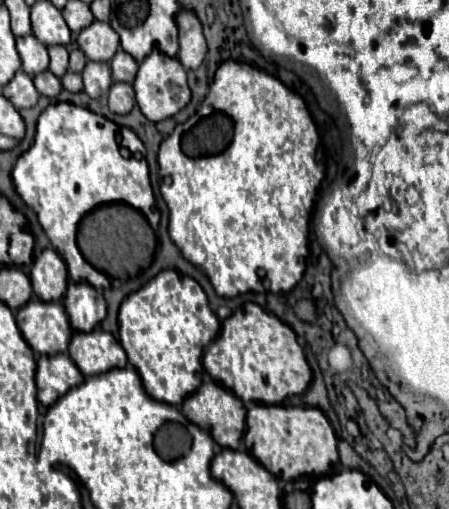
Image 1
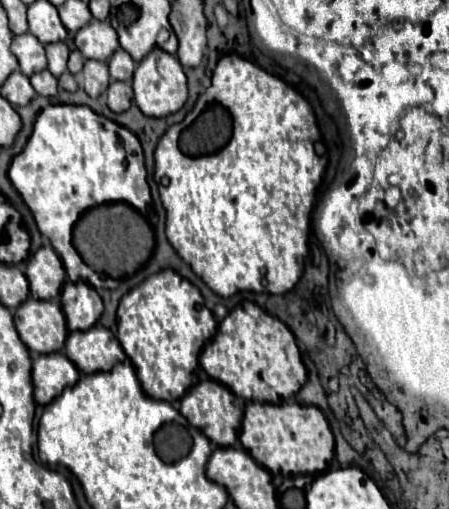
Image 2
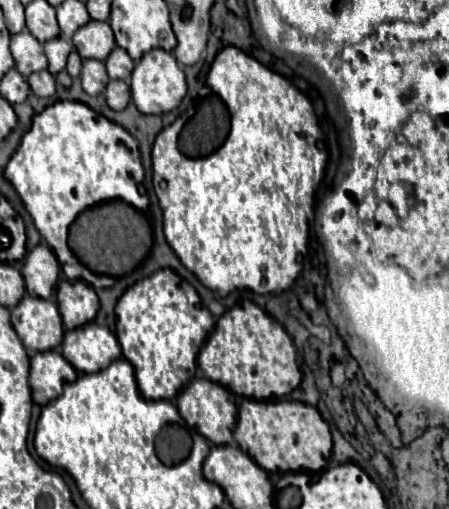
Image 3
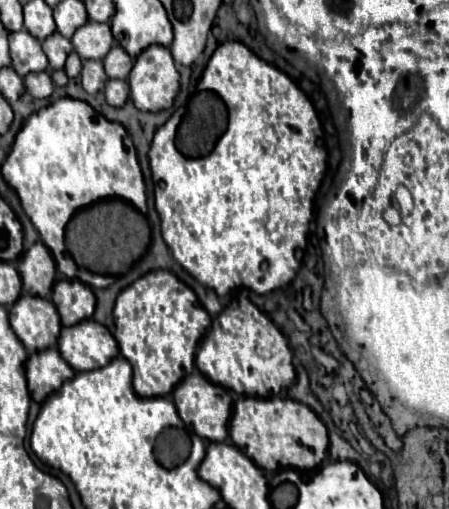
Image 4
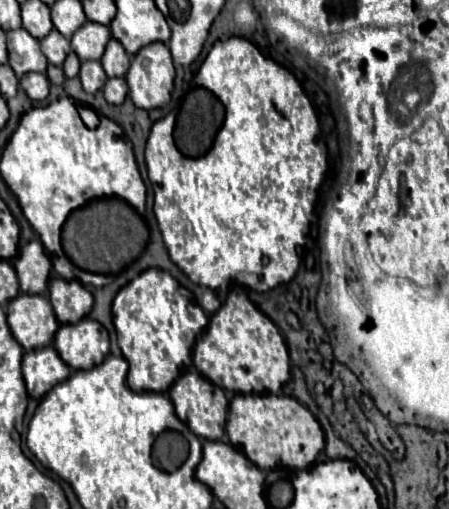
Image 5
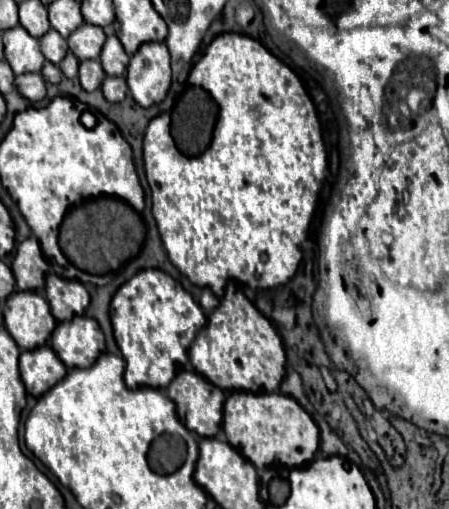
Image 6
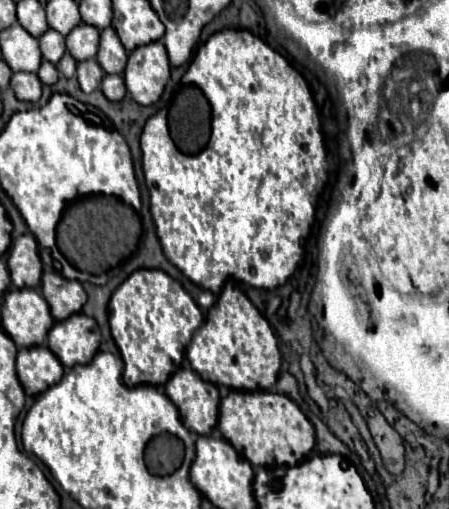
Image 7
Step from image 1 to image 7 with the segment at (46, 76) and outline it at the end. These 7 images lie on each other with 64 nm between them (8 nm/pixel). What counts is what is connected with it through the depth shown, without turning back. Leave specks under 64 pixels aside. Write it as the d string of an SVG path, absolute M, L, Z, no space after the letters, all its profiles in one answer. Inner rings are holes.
M16 72L10 78L10 88L14 90L14 96L22 102L36 102L42 94L42 84L36 74L28 72Z

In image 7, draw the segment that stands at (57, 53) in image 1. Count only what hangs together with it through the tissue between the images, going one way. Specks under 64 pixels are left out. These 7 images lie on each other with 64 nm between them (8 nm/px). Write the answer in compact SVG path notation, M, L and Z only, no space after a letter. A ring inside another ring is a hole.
M50 28L50 30L46 30L46 32L38 38L38 42L40 42L42 56L44 56L46 60L50 60L52 64L56 64L56 62L64 56L64 52L66 52L64 36L62 36L62 34L58 34L58 32L54 32L52 28Z

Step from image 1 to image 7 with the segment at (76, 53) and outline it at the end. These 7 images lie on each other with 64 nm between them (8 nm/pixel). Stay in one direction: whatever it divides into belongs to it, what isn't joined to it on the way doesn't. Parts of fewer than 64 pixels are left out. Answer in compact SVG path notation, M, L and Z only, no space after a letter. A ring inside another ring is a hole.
M66 52L66 54L62 56L62 60L56 64L56 68L58 68L58 72L64 74L66 78L72 78L72 76L76 74L76 60Z

